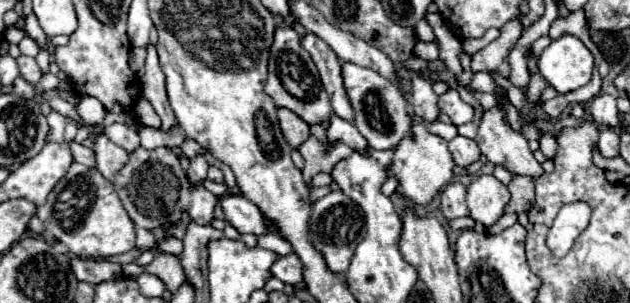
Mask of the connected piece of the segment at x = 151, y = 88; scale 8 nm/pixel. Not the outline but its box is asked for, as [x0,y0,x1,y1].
[139,46,177,132]

